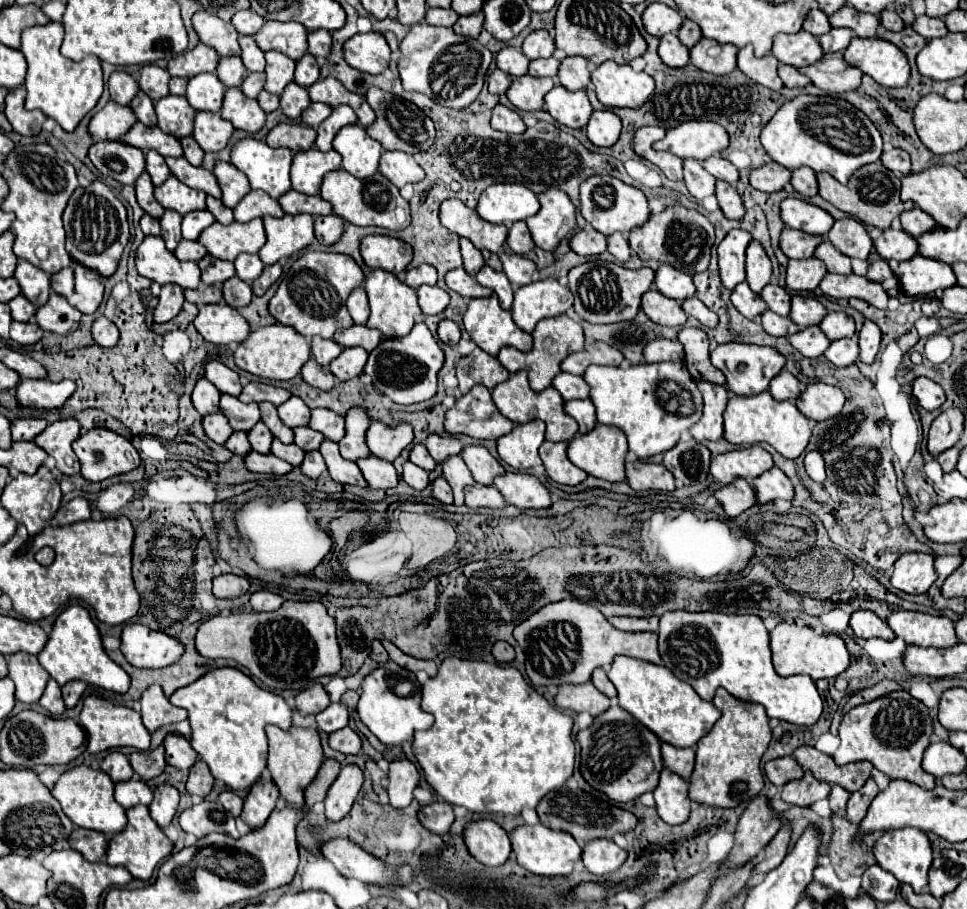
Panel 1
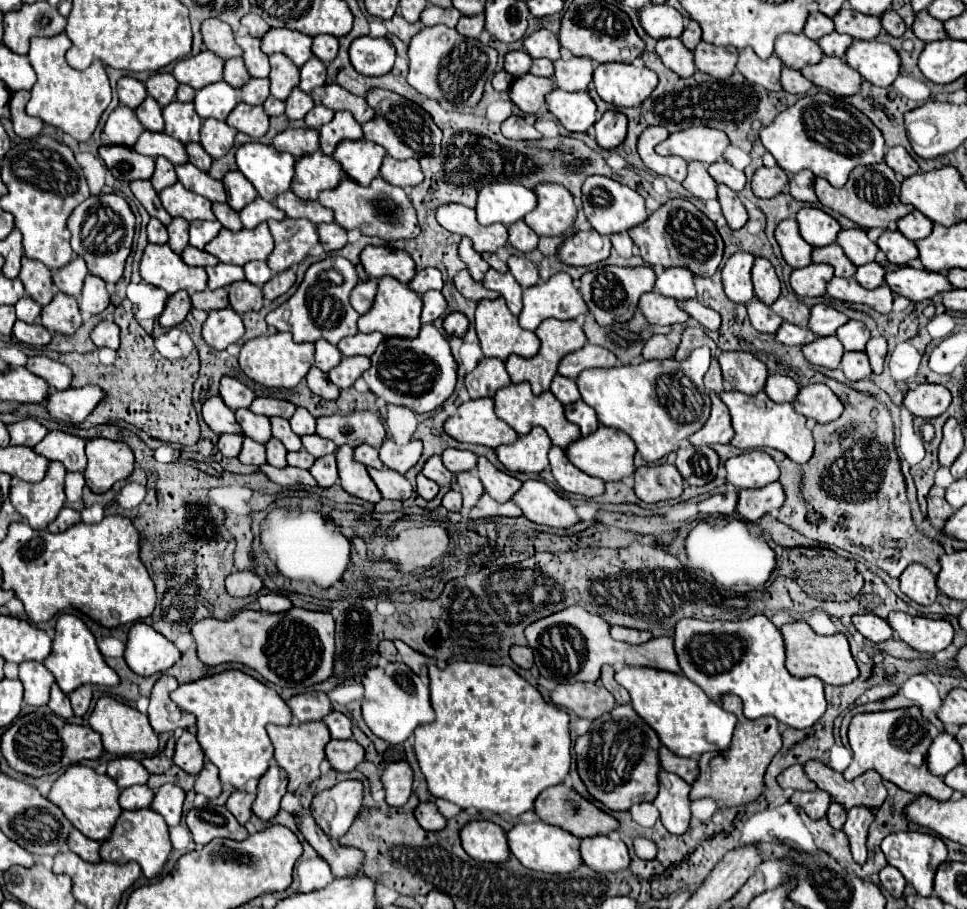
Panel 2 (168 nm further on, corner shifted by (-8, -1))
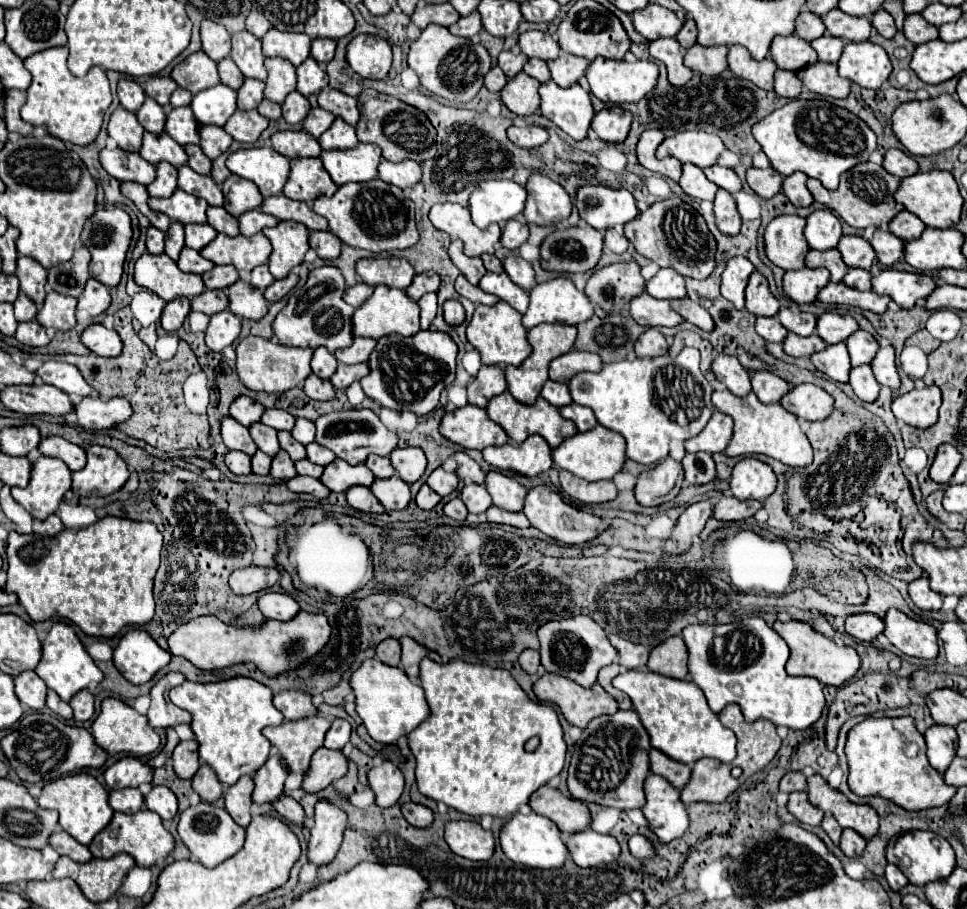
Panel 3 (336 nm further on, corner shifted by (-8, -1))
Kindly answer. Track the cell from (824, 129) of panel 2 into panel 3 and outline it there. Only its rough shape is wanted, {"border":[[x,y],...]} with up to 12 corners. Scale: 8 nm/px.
{"border":[[793,100],[753,126],[771,166],[829,190],[877,150],[853,112]]}

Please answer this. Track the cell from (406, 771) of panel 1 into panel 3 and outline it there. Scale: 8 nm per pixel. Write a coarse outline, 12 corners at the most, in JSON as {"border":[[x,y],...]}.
{"border":[[391,762],[367,774],[377,804],[397,804],[405,788],[401,770]]}

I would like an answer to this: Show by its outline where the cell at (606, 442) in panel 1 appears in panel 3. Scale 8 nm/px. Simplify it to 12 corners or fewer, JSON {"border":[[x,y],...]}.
{"border":[[605,426],[553,450],[553,462],[583,480],[611,480],[625,438]]}

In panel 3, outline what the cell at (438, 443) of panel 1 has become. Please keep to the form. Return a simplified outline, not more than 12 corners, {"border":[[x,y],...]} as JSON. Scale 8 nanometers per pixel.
{"border":[[455,452],[457,476],[483,484],[485,472],[465,452]]}

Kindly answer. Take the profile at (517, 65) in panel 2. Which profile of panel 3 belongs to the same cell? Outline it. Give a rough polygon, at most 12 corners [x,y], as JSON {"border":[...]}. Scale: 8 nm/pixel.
{"border":[[503,50],[499,68],[507,78],[523,70],[527,56],[523,52]]}

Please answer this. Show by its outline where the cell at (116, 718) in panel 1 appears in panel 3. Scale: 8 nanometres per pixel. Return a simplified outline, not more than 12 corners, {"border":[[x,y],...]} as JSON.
{"border":[[105,698],[91,726],[109,754],[153,754],[159,734],[147,716]]}

